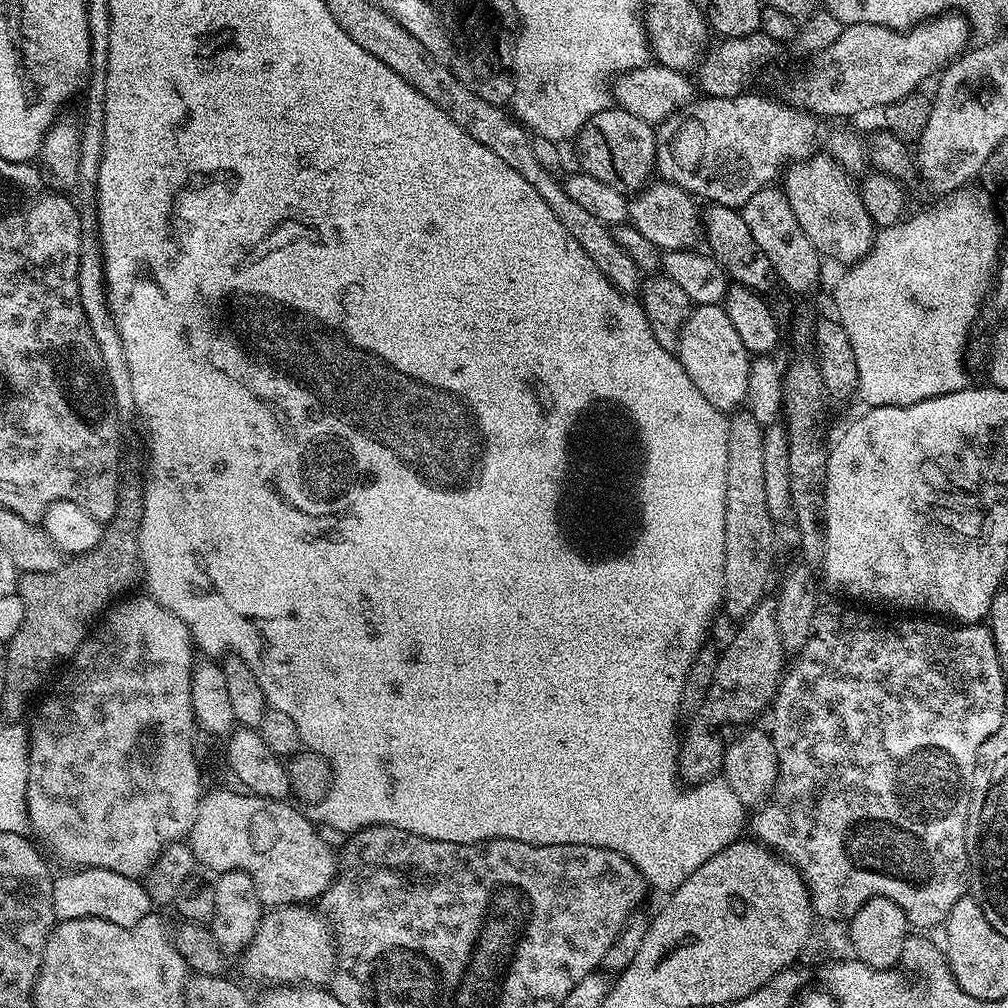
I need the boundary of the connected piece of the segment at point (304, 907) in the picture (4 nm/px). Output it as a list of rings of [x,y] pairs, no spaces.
[[[284,904],[263,913],[258,930],[242,953],[244,976],[263,986],[324,986],[336,971],[336,938],[327,920],[308,904]]]

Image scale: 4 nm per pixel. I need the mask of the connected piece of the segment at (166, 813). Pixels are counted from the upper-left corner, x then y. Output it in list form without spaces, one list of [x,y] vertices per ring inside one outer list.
[[[137,594],[129,595],[127,598],[121,599],[119,602],[113,603],[107,609],[106,615],[95,625],[94,631],[81,642],[79,650],[76,655],[72,657],[70,663],[63,669],[64,677],[60,680],[60,685],[41,702],[31,713],[30,719],[26,724],[26,731],[28,733],[28,781],[26,782],[26,806],[28,807],[28,822],[31,831],[36,831],[35,839],[49,853],[53,852],[58,859],[64,863],[64,866],[71,866],[72,868],[105,868],[106,870],[114,870],[118,874],[126,874],[127,876],[135,876],[137,878],[143,877],[152,868],[152,863],[162,854],[162,850],[166,846],[183,841],[190,829],[194,818],[198,814],[198,806],[200,805],[200,797],[202,795],[202,775],[199,772],[198,766],[194,760],[194,750],[192,749],[192,740],[194,729],[197,727],[196,715],[192,712],[192,669],[194,667],[194,659],[192,660],[192,652],[194,653],[194,645],[192,642],[192,635],[188,629],[188,624],[183,616],[178,614],[170,614],[170,610],[166,606],[162,606],[158,600],[153,600],[151,595],[144,594],[144,596],[136,596]]]

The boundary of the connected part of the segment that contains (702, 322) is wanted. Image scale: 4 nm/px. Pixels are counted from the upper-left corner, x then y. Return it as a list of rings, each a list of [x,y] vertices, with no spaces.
[[[698,304],[693,307],[682,326],[678,359],[686,370],[688,382],[721,414],[731,413],[745,403],[750,354],[746,346],[742,346],[742,338],[738,338],[720,304]]]

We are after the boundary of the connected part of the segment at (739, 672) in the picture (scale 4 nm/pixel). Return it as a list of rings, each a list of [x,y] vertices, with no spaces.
[[[761,599],[756,605],[756,609],[743,617],[740,629],[736,632],[736,637],[728,644],[725,652],[719,653],[716,669],[712,675],[712,685],[708,691],[708,699],[705,700],[701,708],[697,708],[692,720],[688,724],[689,732],[683,733],[680,740],[680,750],[678,753],[678,775],[681,781],[695,786],[702,780],[713,779],[724,767],[725,741],[720,741],[720,736],[716,731],[723,724],[747,725],[760,711],[767,709],[771,705],[772,699],[776,697],[776,687],[780,685],[780,677],[786,668],[786,653],[780,635],[778,634],[778,622],[776,621],[776,605],[771,599]]]

